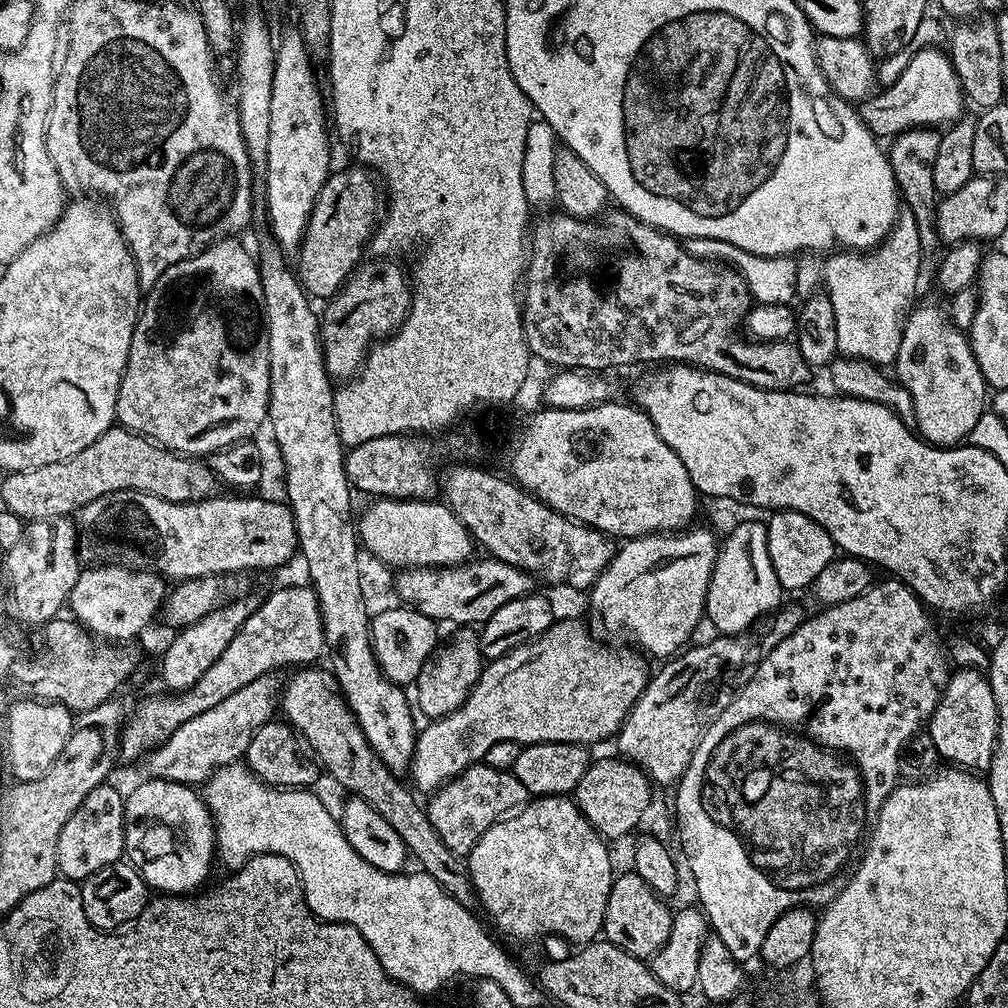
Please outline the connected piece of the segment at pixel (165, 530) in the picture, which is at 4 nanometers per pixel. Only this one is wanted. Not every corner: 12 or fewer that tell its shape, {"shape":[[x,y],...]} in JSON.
{"shape":[[144,492],[78,512],[85,565],[172,582],[280,568],[287,503]]}

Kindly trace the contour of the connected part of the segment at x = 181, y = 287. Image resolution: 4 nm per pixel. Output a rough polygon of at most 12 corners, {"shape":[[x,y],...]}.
{"shape":[[236,238],[147,289],[119,427],[187,457],[268,419],[257,261]]}

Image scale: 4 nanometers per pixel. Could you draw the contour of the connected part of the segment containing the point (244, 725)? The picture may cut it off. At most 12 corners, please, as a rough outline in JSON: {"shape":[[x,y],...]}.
{"shape":[[272,674],[182,722],[147,775],[200,786],[277,715]]}

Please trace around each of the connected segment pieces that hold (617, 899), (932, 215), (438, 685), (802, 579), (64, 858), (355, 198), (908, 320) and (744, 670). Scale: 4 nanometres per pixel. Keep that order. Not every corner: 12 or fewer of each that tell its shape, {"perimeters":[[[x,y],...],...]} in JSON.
{"perimeters":[[[634,870],[612,881],[603,939],[651,958],[673,909]],[[911,128],[888,148],[921,249],[939,245],[934,163],[941,133]],[[457,632],[414,685],[430,720],[464,704],[484,665],[479,637]],[[801,512],[767,517],[781,589],[812,586],[837,555]],[[94,786],[58,834],[59,875],[125,855],[125,797]],[[367,167],[333,171],[295,257],[309,297],[331,300],[382,216]],[[917,305],[892,365],[917,433],[961,445],[988,387],[963,329]],[[784,606],[689,647],[616,733],[653,785],[675,785],[706,729],[805,619]]]}

